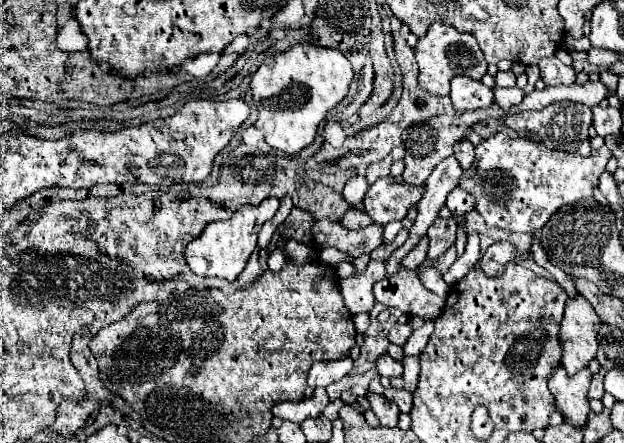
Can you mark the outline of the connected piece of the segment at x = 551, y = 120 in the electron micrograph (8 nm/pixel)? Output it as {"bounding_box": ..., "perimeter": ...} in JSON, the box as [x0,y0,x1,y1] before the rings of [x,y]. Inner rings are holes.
{"bounding_box":[510,101,592,151],"perimeter":[[[572,101],[552,103],[542,111],[532,113],[518,113],[512,117],[510,127],[524,139],[534,139],[550,149],[564,149],[564,151],[578,151],[580,143],[588,139],[588,127],[592,123],[592,111],[586,105],[576,105]]]}

